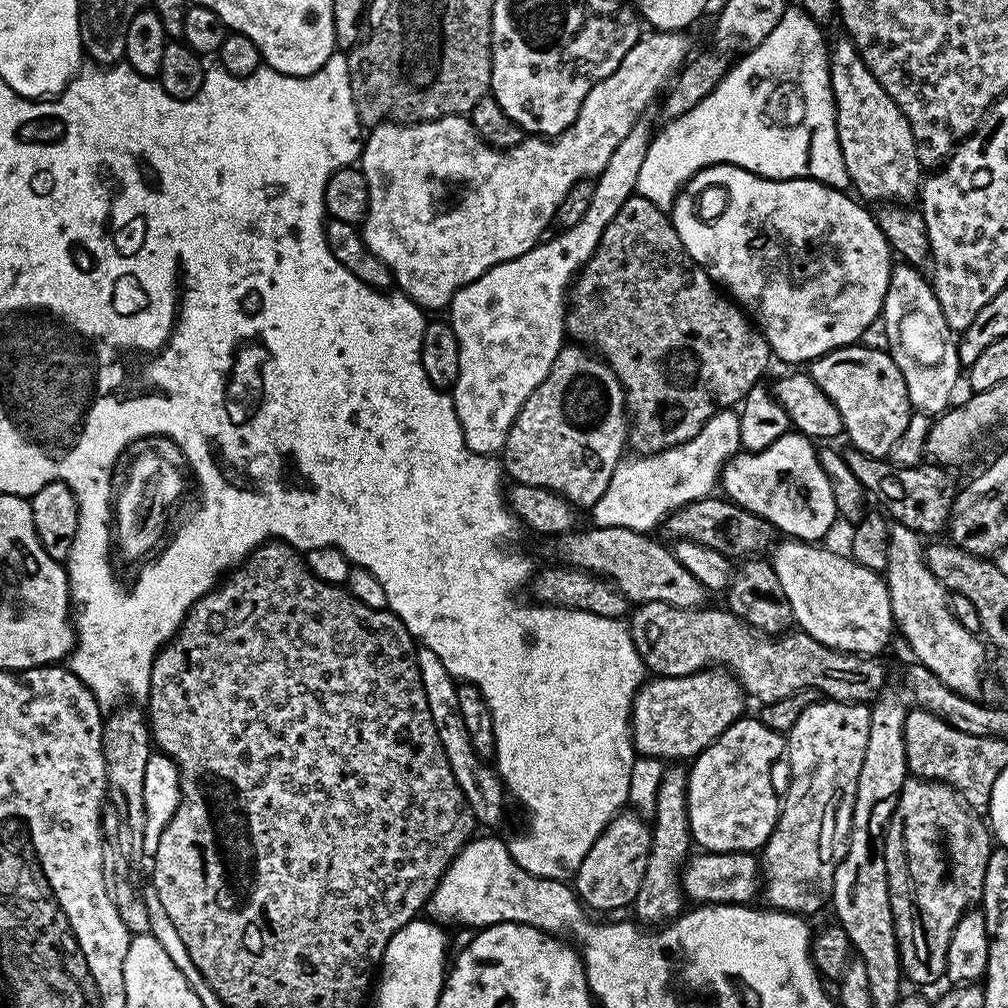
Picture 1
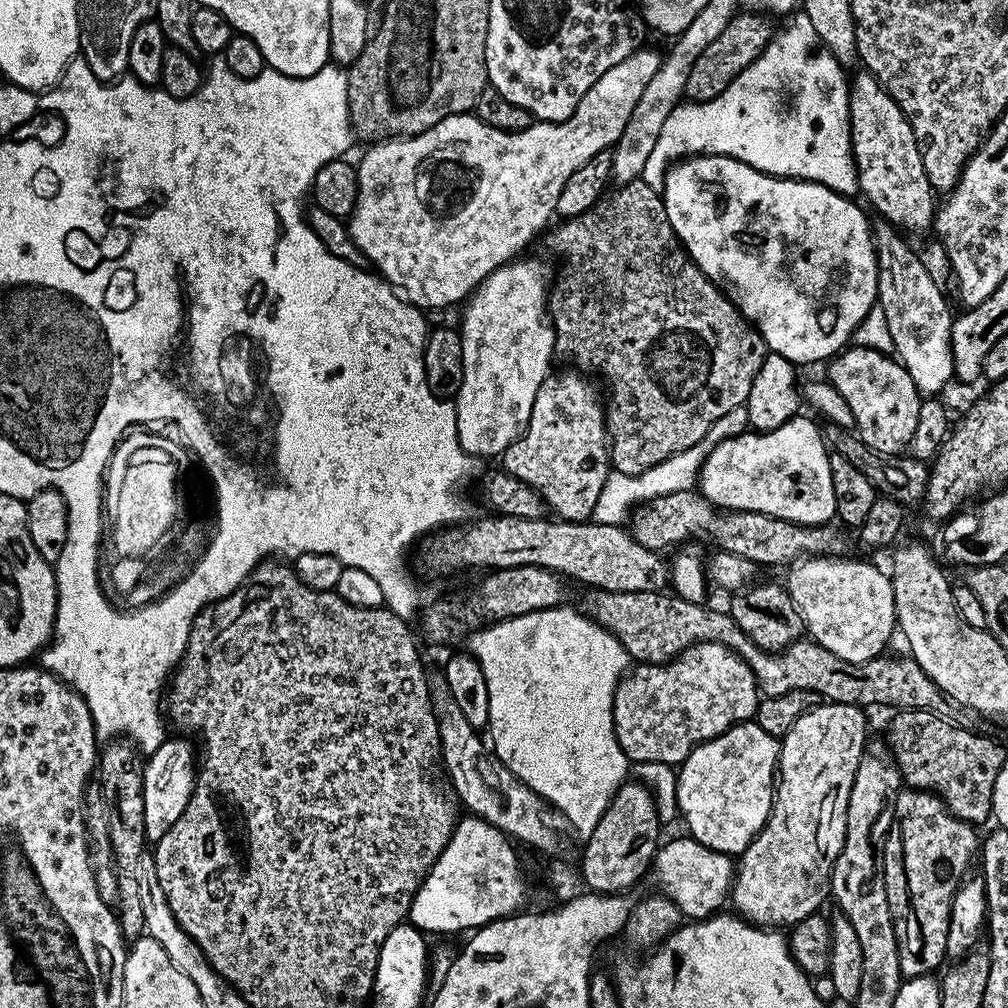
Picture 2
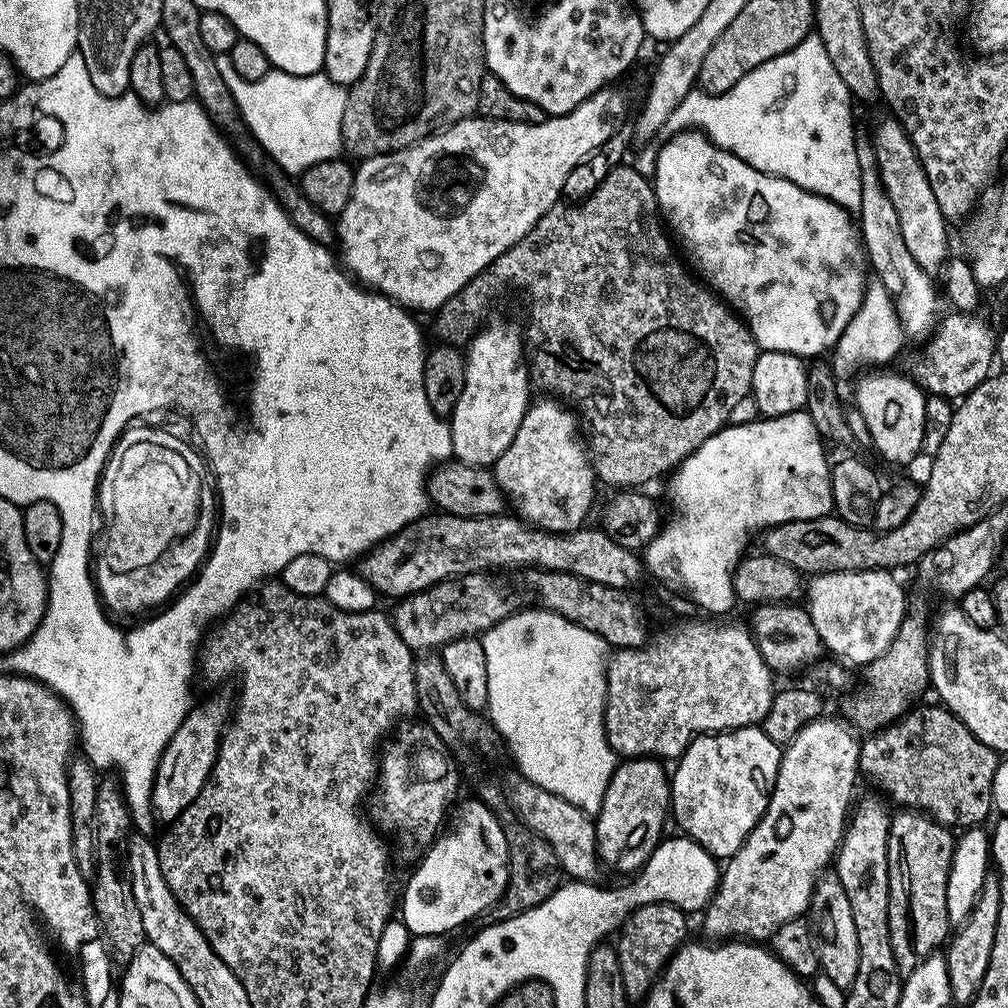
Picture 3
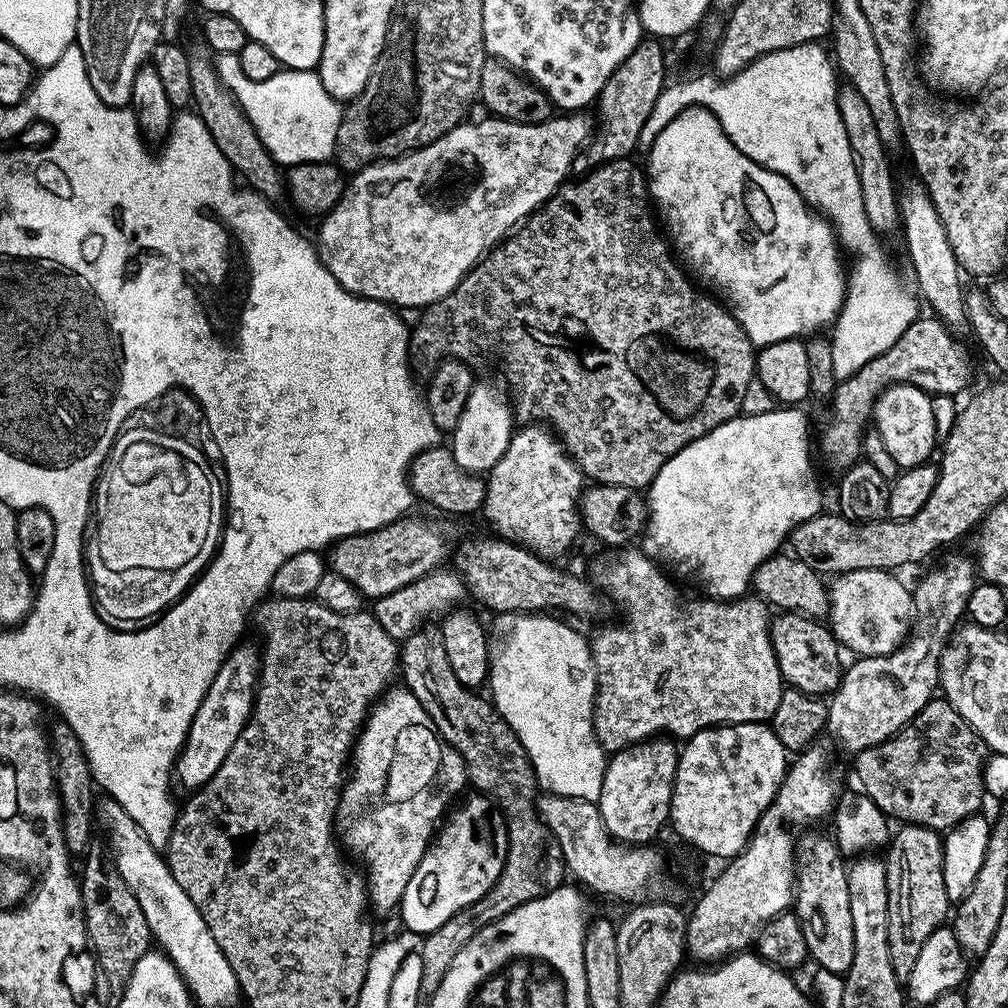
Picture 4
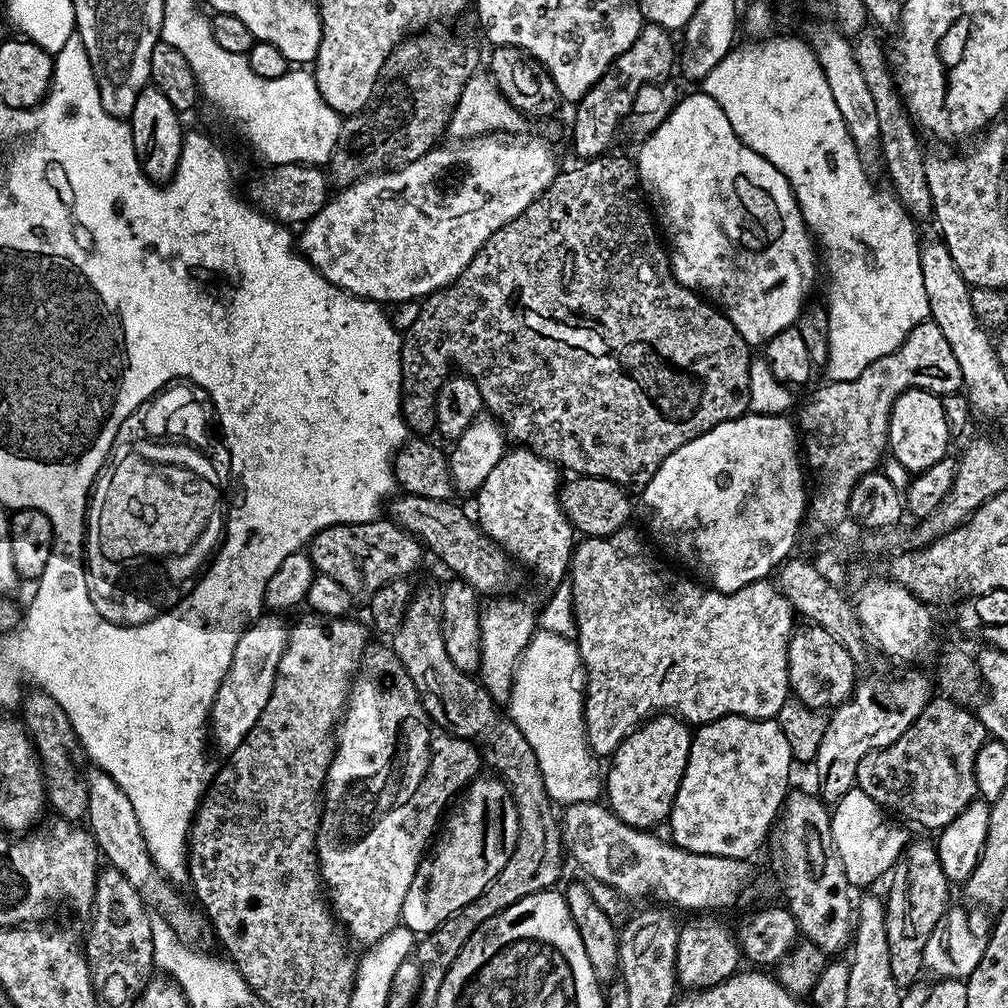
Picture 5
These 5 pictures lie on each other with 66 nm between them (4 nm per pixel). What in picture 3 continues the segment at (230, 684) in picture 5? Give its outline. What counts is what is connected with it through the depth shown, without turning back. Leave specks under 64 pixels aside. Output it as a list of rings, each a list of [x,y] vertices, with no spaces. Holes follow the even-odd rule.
[[[212,696],[200,705],[189,707],[186,718],[178,730],[174,730],[174,738],[166,746],[156,767],[156,777],[152,783],[152,811],[157,821],[171,822],[198,798],[202,786],[212,773],[216,755],[220,749],[220,737],[230,719],[230,700],[224,696]]]

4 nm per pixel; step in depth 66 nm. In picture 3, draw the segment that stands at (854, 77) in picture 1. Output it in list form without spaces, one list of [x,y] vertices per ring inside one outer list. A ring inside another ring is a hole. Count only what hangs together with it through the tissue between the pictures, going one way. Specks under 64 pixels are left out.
[[[887,118],[870,136],[874,146],[876,161],[880,167],[880,177],[884,183],[886,194],[894,204],[898,214],[898,226],[902,226],[902,239],[910,249],[914,262],[922,266],[929,274],[936,274],[943,269],[949,259],[948,228],[949,221],[944,219],[938,206],[938,198],[934,198],[934,190],[930,190],[930,182],[926,178],[926,170],[922,170],[922,162],[910,142],[908,132],[894,118]]]

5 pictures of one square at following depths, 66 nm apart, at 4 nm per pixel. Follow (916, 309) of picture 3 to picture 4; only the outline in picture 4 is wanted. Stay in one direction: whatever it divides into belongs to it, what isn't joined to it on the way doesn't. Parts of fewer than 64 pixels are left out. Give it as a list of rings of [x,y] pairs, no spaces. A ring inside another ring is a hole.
[[[844,86],[838,92],[838,108],[842,114],[842,126],[846,126],[846,138],[850,138],[850,150],[858,170],[858,182],[862,186],[862,204],[866,206],[866,216],[878,234],[892,232],[901,227],[900,202],[898,199],[898,184],[892,181],[892,164],[888,161],[889,149],[885,148],[882,138],[878,138],[878,126],[874,126],[874,114],[870,114],[870,106],[856,88]]]

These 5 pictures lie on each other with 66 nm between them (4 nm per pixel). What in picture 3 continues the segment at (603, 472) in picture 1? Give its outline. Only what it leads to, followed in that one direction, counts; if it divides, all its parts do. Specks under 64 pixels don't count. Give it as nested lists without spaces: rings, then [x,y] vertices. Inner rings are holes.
[[[544,399],[548,400],[529,403],[522,426],[518,426],[518,434],[514,434],[514,442],[510,442],[510,446],[506,446],[504,453],[496,459],[496,481],[504,491],[507,503],[516,507],[515,515],[524,523],[547,532],[574,532],[585,527],[587,520],[584,519],[592,508],[598,487],[596,472],[592,469],[591,455],[582,439],[582,424],[577,413],[559,399]]]

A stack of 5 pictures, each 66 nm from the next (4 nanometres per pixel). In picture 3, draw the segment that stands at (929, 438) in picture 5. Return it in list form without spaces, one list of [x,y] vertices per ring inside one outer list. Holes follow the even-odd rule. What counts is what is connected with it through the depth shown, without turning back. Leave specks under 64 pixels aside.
[[[880,370],[877,376],[864,376],[856,384],[856,400],[854,406],[866,418],[866,430],[871,447],[876,447],[880,451],[880,456],[884,460],[889,460],[892,464],[908,464],[922,452],[922,440],[926,430],[926,392],[921,388],[915,379],[907,380],[904,376],[899,376],[892,370]]]

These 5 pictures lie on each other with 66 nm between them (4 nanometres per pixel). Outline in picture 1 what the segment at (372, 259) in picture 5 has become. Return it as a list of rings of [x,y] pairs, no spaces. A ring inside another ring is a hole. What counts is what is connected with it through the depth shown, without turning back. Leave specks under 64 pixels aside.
[[[652,30],[649,33],[649,36],[648,33],[641,35],[640,40],[630,50],[630,54],[626,54],[626,58],[622,58],[618,70],[614,70],[614,74],[610,74],[610,78],[602,78],[602,82],[598,82],[594,86],[594,90],[590,90],[590,94],[586,94],[586,98],[582,102],[582,110],[578,110],[578,118],[558,137],[525,138],[521,144],[516,144],[512,148],[503,150],[492,148],[474,130],[471,119],[464,116],[443,116],[437,120],[422,120],[419,124],[385,122],[375,125],[369,131],[372,132],[369,136],[367,133],[358,161],[358,167],[363,172],[368,187],[368,213],[364,215],[362,221],[362,235],[369,250],[378,254],[378,258],[382,258],[382,262],[386,262],[386,266],[392,272],[395,287],[403,295],[425,310],[431,310],[431,308],[447,309],[452,303],[452,295],[457,290],[464,288],[470,282],[474,282],[482,274],[486,274],[486,270],[526,254],[538,243],[541,237],[545,235],[543,232],[547,230],[548,223],[550,225],[553,223],[558,210],[558,202],[562,202],[562,198],[566,198],[568,191],[578,181],[599,176],[600,171],[606,166],[606,162],[610,162],[610,154],[614,154],[614,150],[618,150],[618,142],[622,142],[622,138],[626,138],[626,134],[630,134],[630,126],[634,126],[634,122],[645,115],[644,110],[648,103],[656,95],[655,100],[661,95],[662,89],[660,90],[660,87],[665,83],[664,88],[673,79],[677,69],[685,63],[689,52],[688,40],[684,37],[683,31],[661,32]]]

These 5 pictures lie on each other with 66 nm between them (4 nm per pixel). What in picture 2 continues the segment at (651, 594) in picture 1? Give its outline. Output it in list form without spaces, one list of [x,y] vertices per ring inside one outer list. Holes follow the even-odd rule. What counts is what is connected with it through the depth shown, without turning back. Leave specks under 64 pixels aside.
[[[496,516],[492,520],[476,520],[473,524],[449,526],[423,537],[420,548],[420,568],[432,576],[448,576],[451,572],[464,572],[467,568],[517,568],[518,566],[538,566],[567,578],[577,580],[583,586],[601,588],[611,592],[664,592],[670,584],[670,568],[661,553],[642,546],[632,537],[627,527],[602,525],[582,520],[561,520],[545,518],[510,518]]]

